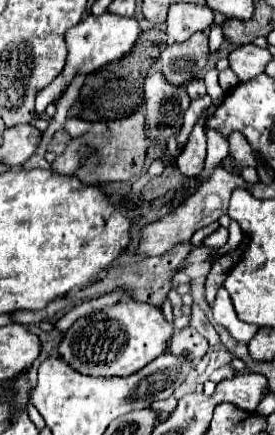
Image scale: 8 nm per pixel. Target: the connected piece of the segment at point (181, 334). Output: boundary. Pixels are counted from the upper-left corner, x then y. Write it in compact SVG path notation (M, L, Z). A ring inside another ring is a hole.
M191 326L175 332L169 344L171 354L175 354L177 358L187 358L193 364L197 364L207 354L207 350L209 350L207 340Z

